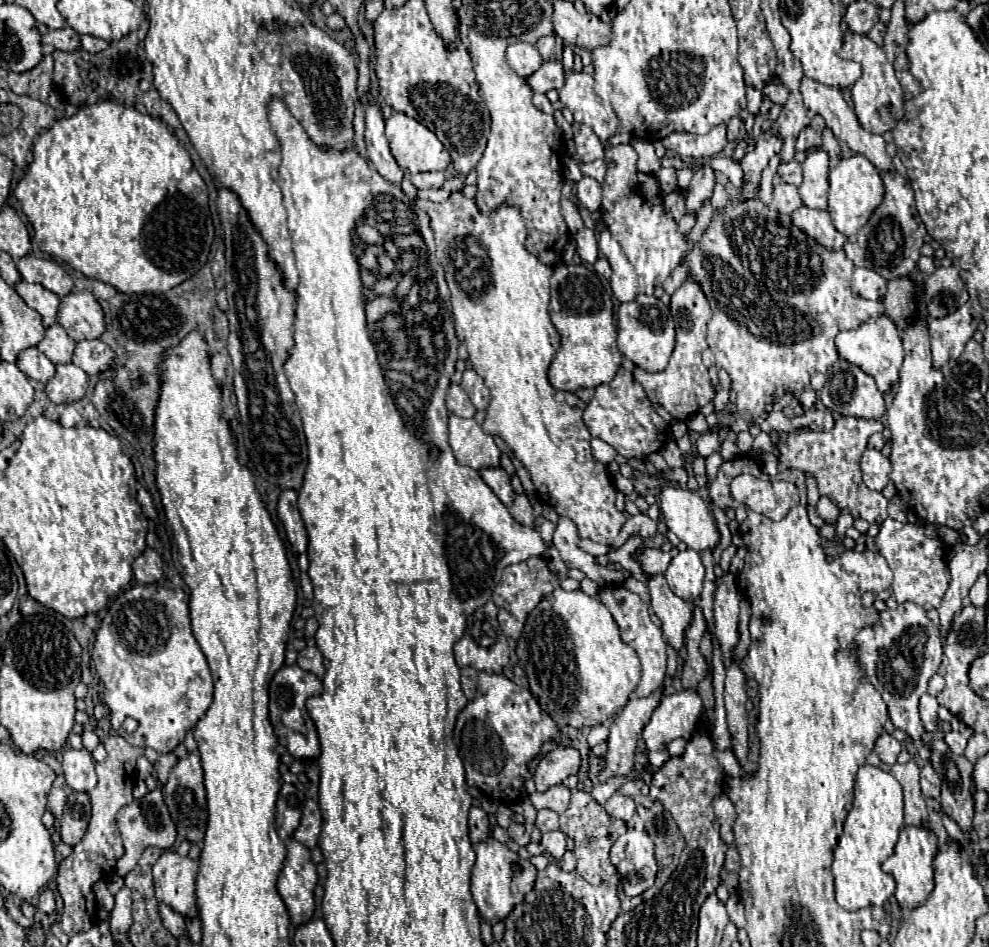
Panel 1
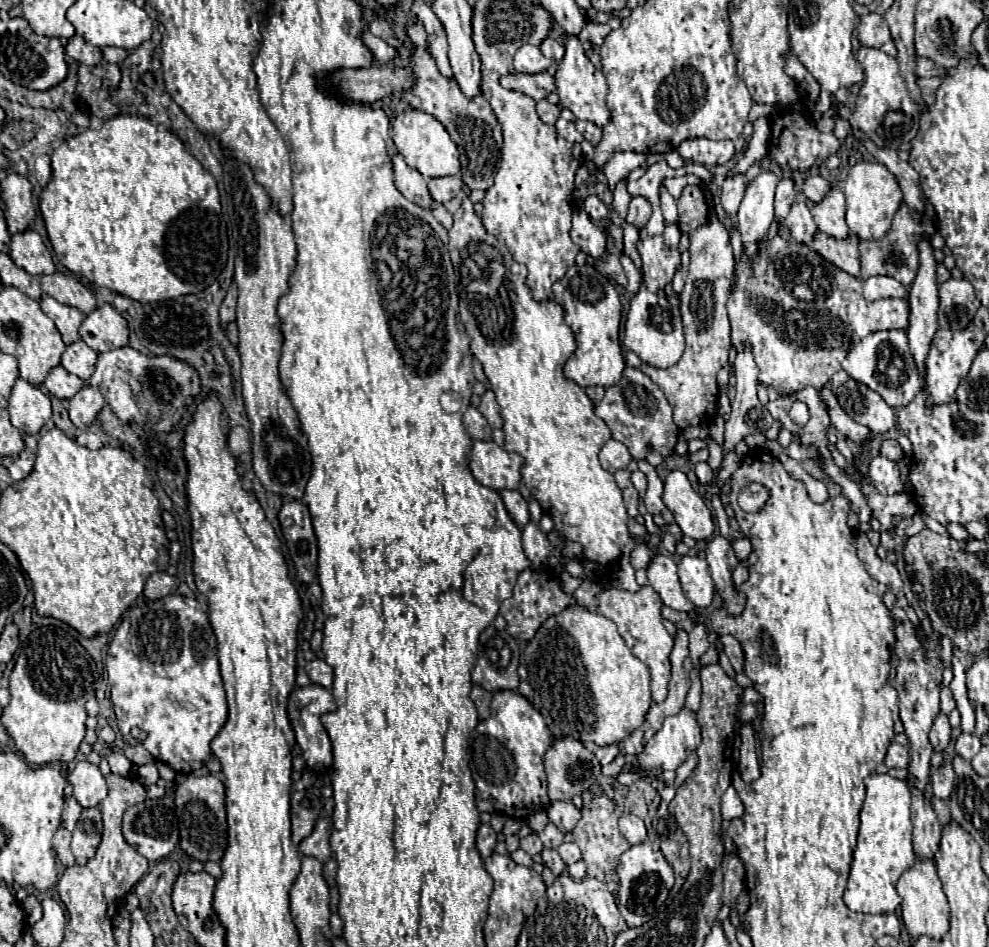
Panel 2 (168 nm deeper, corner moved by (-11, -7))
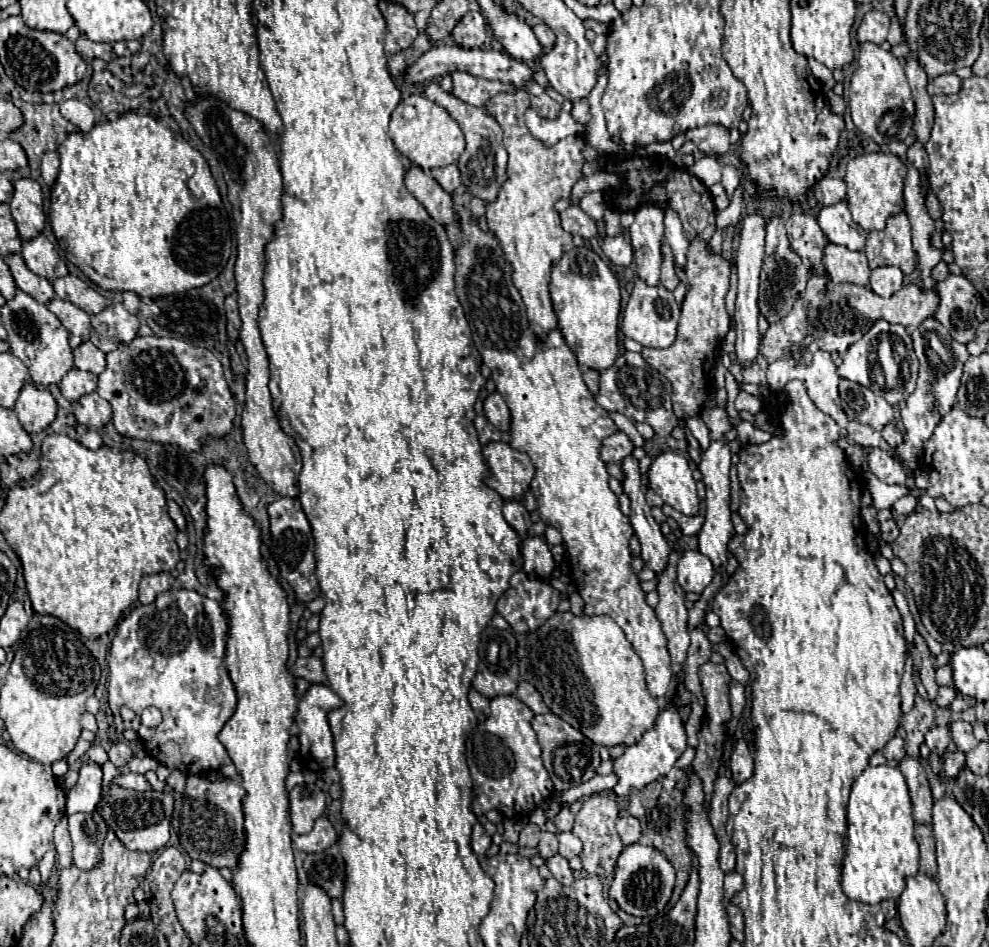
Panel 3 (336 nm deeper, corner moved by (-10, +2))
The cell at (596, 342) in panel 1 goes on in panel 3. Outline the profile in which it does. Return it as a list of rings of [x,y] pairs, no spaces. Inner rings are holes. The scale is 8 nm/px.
[[[572,248],[552,268],[550,296],[558,316],[560,332],[570,350],[576,354],[578,364],[598,372],[610,368],[618,358],[621,314],[620,286],[612,270],[590,248]]]

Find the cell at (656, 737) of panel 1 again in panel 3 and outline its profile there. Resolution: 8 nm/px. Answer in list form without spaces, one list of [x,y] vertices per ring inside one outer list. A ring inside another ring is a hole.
[[[666,708],[664,712],[660,712],[660,716],[656,718],[654,728],[646,730],[644,736],[640,738],[640,742],[636,742],[634,746],[628,746],[626,752],[614,760],[614,772],[618,774],[618,784],[614,788],[614,792],[618,796],[626,796],[630,790],[640,790],[646,784],[654,782],[658,776],[666,776],[674,762],[682,756],[682,752],[688,748],[686,744],[686,730],[684,730],[684,722],[680,718],[680,714],[674,708]]]

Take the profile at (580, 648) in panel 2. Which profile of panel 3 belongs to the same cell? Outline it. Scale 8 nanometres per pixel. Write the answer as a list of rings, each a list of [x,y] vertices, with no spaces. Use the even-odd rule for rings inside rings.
[[[556,612],[538,630],[528,634],[526,652],[528,654],[520,660],[520,676],[526,682],[534,684],[550,712],[566,720],[570,726],[578,728],[594,744],[630,746],[638,742],[648,728],[654,726],[660,708],[646,688],[642,660],[634,652],[632,644],[624,638],[620,626],[610,616],[574,616],[572,612]]]

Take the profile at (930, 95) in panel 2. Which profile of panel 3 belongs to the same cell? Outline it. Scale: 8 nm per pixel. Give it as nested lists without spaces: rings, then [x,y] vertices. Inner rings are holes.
[[[940,74],[928,80],[928,94],[954,94],[962,80],[956,74]]]

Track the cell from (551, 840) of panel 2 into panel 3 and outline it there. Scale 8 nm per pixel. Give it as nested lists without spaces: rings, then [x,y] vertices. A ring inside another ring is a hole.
[[[542,832],[538,850],[540,850],[540,856],[542,856],[542,858],[554,856],[554,854],[558,852],[558,836],[552,834],[552,832]]]

